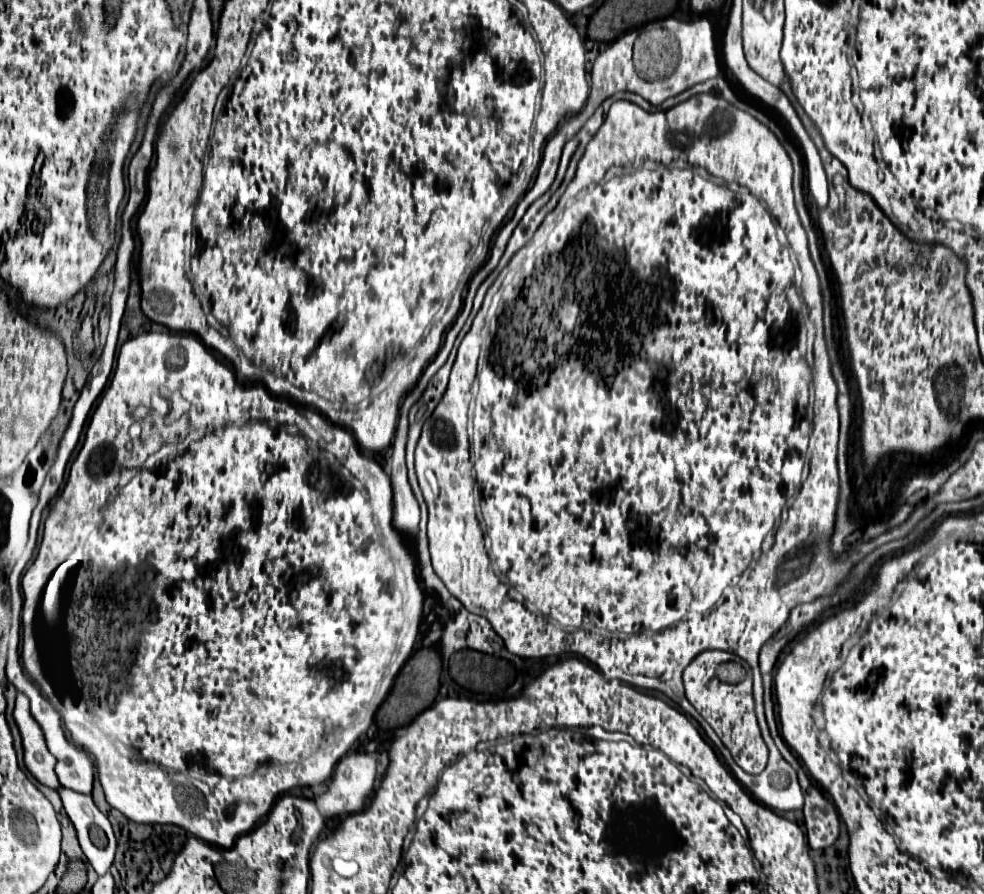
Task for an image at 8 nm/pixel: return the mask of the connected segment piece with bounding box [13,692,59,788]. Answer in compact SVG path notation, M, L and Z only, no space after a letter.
M21 692L17 694L13 718L15 718L15 722L19 726L19 732L21 732L21 738L23 738L27 770L41 784L45 784L49 788L59 788L57 786L59 784L57 774L53 772L55 760L53 760L51 752L47 750L47 744L45 744L45 738L43 738L43 732L41 732L39 724L29 714L29 700L25 700L25 696L21 696Z

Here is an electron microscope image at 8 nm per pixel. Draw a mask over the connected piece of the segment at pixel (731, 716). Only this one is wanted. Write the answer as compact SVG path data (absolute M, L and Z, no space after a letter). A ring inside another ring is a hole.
M721 650L701 652L685 668L683 684L685 684L687 700L709 722L709 726L717 732L721 742L729 748L737 766L741 766L747 774L759 774L765 770L765 764L767 764L767 746L765 746L765 742L761 738L760 728L757 726L752 676L748 674L746 679L738 684L725 684L725 682L717 680L717 676L715 676L717 664L736 659L750 672L749 665L736 654Z

